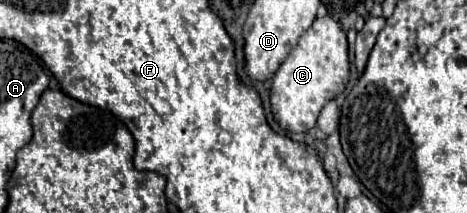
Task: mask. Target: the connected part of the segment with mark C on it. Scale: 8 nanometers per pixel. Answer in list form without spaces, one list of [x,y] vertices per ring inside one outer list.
[[[332,16],[316,18],[314,24],[304,32],[298,46],[290,52],[284,64],[272,78],[270,108],[280,128],[288,132],[308,132],[316,126],[320,110],[344,92],[350,76],[348,42],[346,32],[338,26]]]

